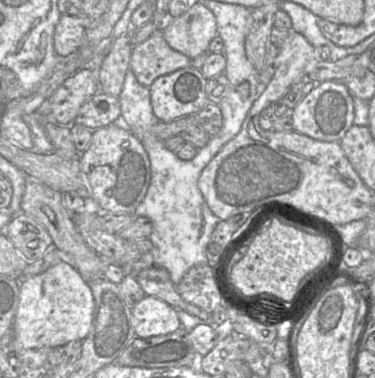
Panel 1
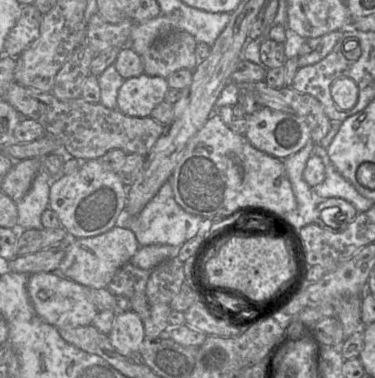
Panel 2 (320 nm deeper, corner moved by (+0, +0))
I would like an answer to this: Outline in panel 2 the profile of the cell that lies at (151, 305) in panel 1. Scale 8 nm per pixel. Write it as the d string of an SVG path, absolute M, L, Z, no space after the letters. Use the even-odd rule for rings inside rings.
M133 310L118 312L108 337L121 354L139 354L145 339L143 320Z

